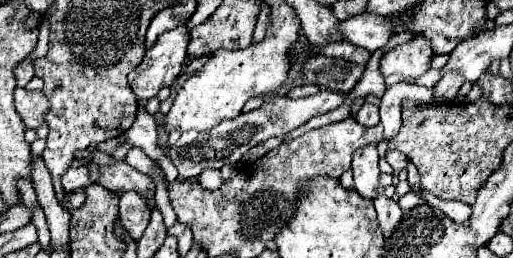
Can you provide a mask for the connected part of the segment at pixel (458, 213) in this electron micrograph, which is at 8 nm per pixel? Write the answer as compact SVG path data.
M421 188L421 196L433 208L442 210L446 216L456 223L462 223L471 216L471 206L461 201L444 201L437 198L429 191Z

